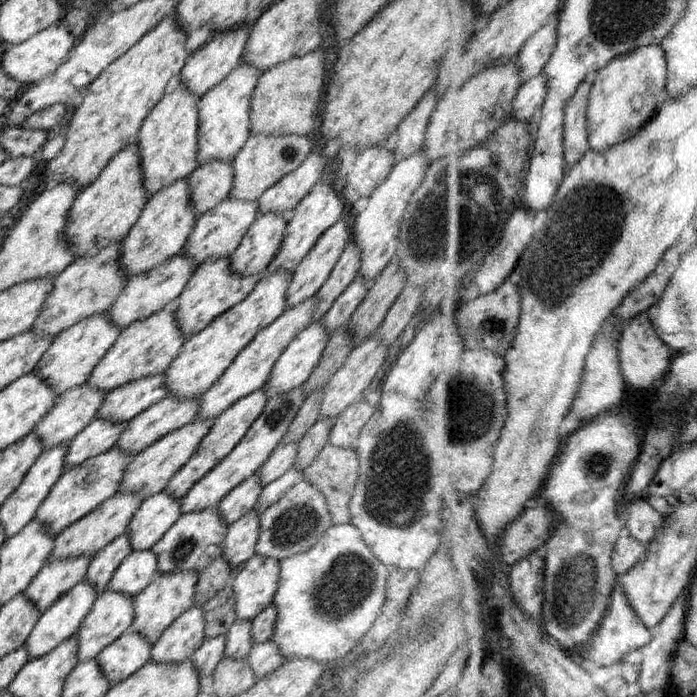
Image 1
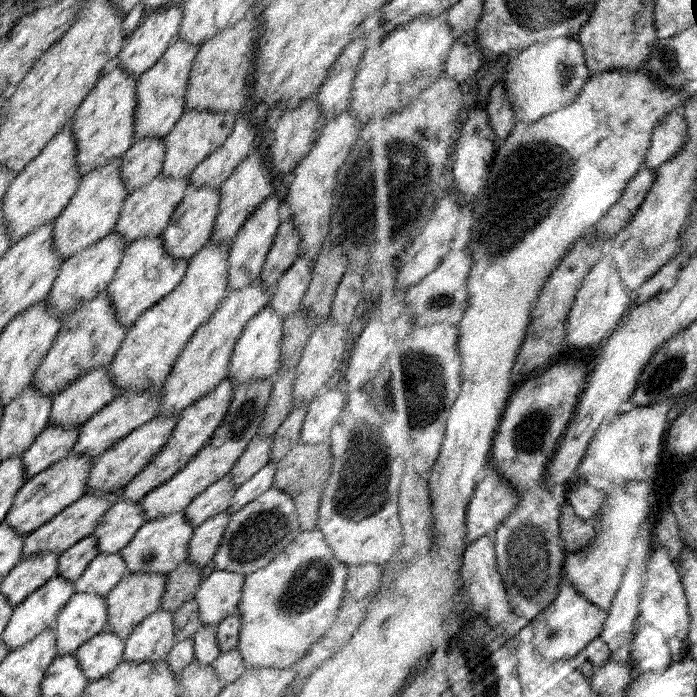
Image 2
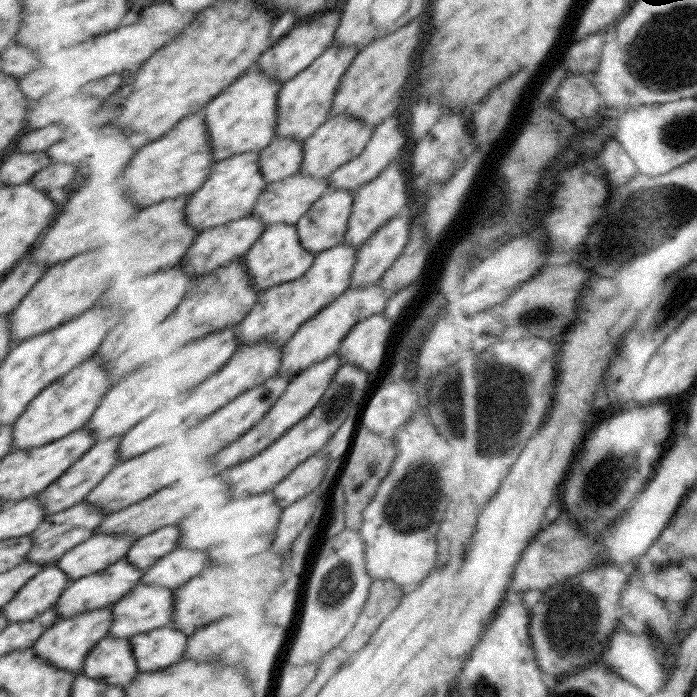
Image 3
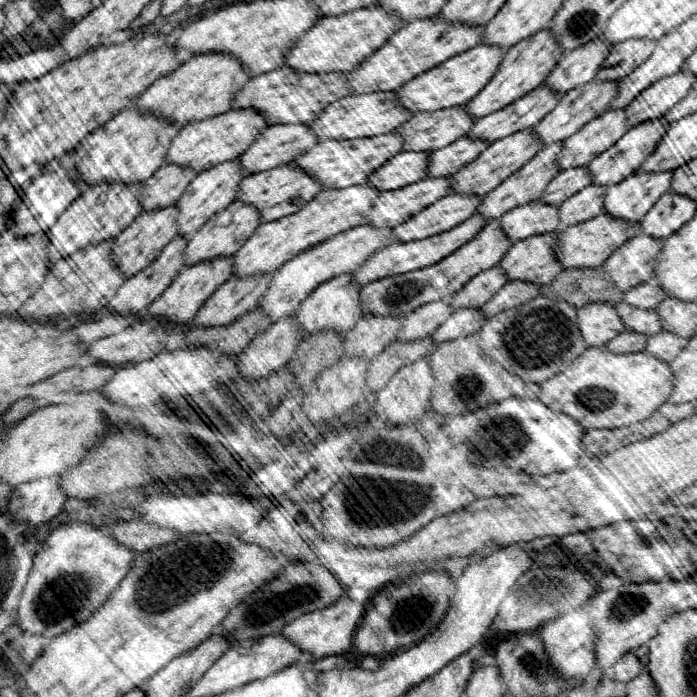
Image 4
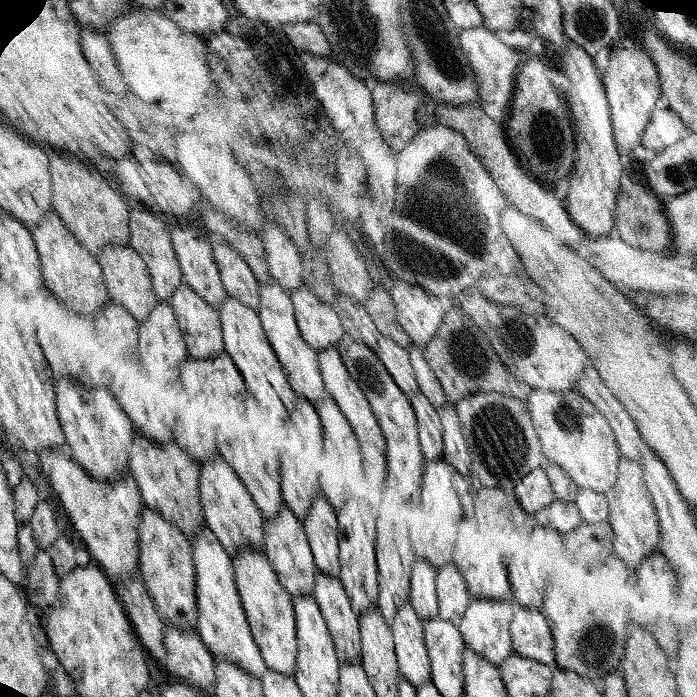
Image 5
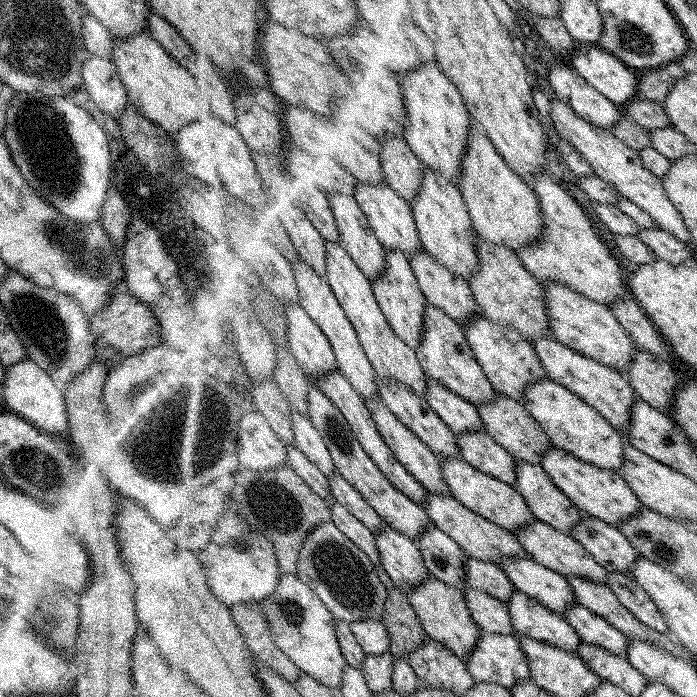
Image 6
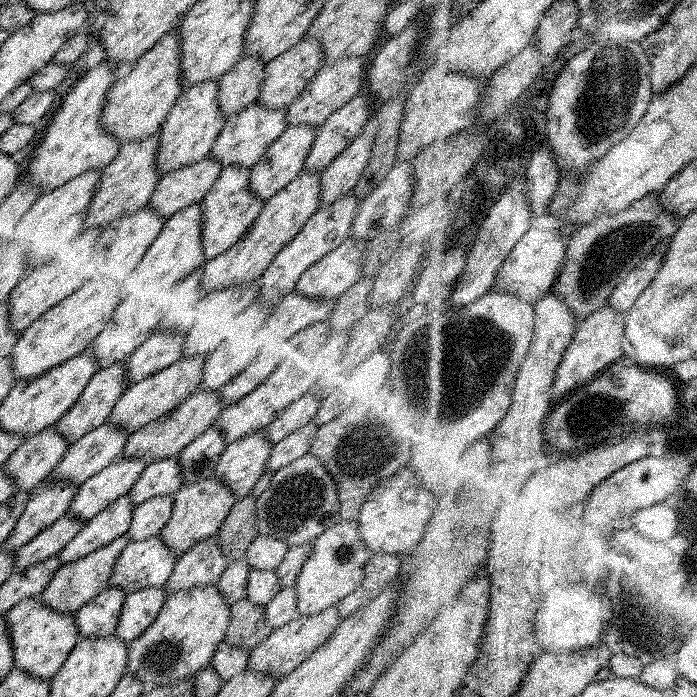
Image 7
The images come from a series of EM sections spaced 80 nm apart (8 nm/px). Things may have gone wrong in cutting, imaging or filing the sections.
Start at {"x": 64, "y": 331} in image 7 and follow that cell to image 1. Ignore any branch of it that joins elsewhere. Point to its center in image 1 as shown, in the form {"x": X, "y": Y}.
{"x": 12, "y": 415}

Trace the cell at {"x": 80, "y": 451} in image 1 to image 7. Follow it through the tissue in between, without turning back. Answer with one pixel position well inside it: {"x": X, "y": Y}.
{"x": 160, "y": 351}

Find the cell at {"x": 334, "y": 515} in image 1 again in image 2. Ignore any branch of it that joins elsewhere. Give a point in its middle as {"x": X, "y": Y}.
{"x": 305, "y": 471}

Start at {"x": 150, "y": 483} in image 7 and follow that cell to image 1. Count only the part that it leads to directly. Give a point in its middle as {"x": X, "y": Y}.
{"x": 102, "y": 567}

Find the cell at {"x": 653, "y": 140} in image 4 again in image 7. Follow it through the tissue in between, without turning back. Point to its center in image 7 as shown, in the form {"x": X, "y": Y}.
{"x": 114, "y": 523}

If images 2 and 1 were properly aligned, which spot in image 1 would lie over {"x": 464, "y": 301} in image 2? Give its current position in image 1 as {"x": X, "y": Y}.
{"x": 519, "y": 329}

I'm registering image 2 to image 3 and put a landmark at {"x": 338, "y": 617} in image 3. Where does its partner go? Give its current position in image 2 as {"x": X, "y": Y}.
{"x": 317, "y": 610}

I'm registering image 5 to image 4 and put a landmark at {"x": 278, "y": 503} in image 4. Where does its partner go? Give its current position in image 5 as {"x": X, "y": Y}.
{"x": 369, "y": 138}

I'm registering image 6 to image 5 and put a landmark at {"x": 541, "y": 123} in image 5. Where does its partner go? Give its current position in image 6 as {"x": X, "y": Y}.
{"x": 34, "y": 457}

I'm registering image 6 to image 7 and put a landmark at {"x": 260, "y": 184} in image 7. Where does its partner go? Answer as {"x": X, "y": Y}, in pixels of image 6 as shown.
{"x": 368, "y": 254}

